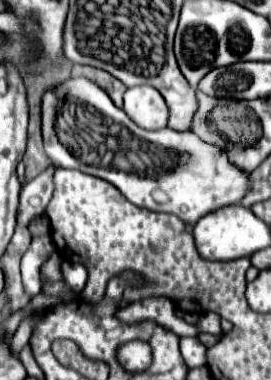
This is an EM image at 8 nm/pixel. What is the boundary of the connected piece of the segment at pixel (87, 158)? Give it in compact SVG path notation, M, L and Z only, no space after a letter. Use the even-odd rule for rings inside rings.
M71 77L63 85L59 85L55 91L45 93L43 97L43 139L45 139L45 151L55 165L79 169L83 173L101 177L113 183L131 203L151 209L151 211L175 213L179 219L183 219L189 225L197 223L197 219L201 219L203 215L219 207L239 203L251 191L249 173L233 165L221 147L201 141L191 131L179 133L169 127L159 129L159 131L147 131L147 129L137 127L123 109L113 105L109 95L101 87L97 87L93 81L83 79L83 77ZM69 107L73 111L77 107L81 119L73 117L73 121L63 121L63 111L69 113ZM113 125L119 127L123 133L129 133L129 139L127 135L119 139L113 133ZM117 147L119 147L119 157L117 157ZM151 147L157 149L157 163L149 167L145 165L137 167L135 159L137 157L143 159L147 151L151 155ZM173 151L179 155L179 161ZM173 167L175 171L171 171Z

